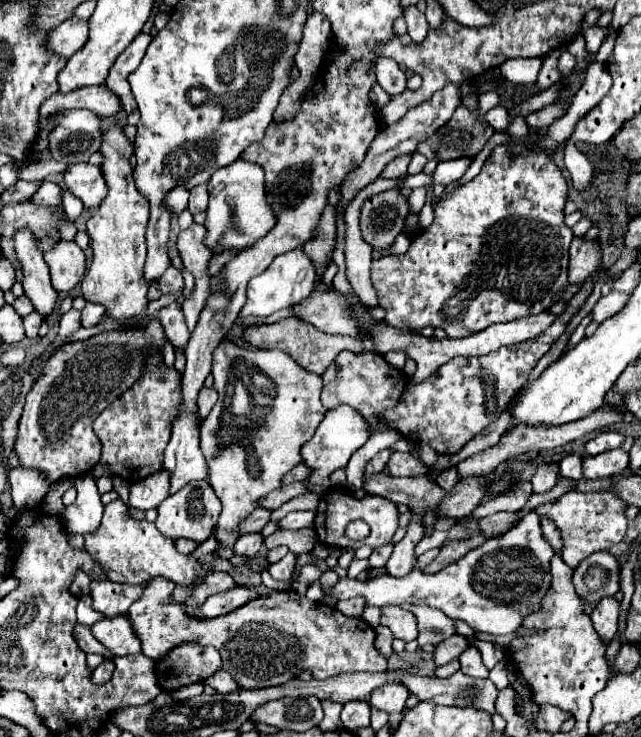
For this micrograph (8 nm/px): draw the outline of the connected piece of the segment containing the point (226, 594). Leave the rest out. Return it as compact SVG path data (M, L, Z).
M236 585L234 589L228 589L228 591L222 591L222 593L214 593L214 595L206 597L206 601L198 607L198 617L212 619L212 617L218 617L218 615L226 615L226 613L234 611L236 607L244 605L246 601L250 601L254 597L258 597L258 593L254 589Z

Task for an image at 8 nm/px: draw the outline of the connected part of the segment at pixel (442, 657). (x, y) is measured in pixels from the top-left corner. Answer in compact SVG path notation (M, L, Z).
M464 635L448 637L448 639L442 641L442 643L438 645L438 649L434 651L434 661L436 661L436 665L446 665L446 663L450 663L452 659L458 659L464 649L468 649L468 639L466 639Z

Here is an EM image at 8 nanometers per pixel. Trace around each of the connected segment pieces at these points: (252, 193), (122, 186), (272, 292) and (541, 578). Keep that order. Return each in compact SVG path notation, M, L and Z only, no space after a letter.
M234 161L234 165L226 165L214 173L214 177L208 183L210 193L210 205L208 205L208 217L204 221L208 235L206 245L214 251L218 247L222 249L246 249L252 245L258 237L264 237L276 223L274 213L270 205L266 203L264 193L264 173L262 167L250 161Z
M112 125L106 131L102 131L102 149L100 149L104 163L100 165L102 175L108 185L108 195L100 203L98 211L88 219L88 235L92 239L94 249L94 261L88 269L88 273L82 279L82 295L86 301L94 301L106 307L106 313L110 319L128 321L128 317L138 315L138 321L130 321L128 325L138 327L146 323L144 309L148 305L146 291L148 283L142 275L144 259L146 259L146 241L144 231L150 215L150 203L142 193L138 193L138 187L134 185L130 157L134 155L134 143L124 135L124 127Z
M294 249L288 251L284 255L274 257L274 261L270 263L270 267L260 273L258 277L250 279L248 285L248 299L246 305L242 307L242 313L238 315L238 325L242 325L242 319L246 317L256 317L256 319L266 319L270 317L274 311L286 309L286 307L294 307L298 301L302 301L302 297L308 297L314 291L316 285L316 271L312 261L306 257L306 253L302 253L302 249Z
M532 511L508 533L468 551L466 557L436 574L413 570L404 577L390 577L384 573L364 581L340 579L334 587L334 593L336 599L364 597L366 607L404 603L428 605L444 611L450 619L466 621L474 631L484 631L498 637L514 633L520 627L524 615L540 609L540 601L550 587L550 557L552 547L542 537L538 513Z

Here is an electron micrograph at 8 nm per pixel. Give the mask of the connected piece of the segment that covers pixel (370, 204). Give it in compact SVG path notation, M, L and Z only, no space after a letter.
M384 191L370 197L360 215L362 237L376 247L390 247L396 235L402 231L404 219L408 215L408 201L400 191Z

